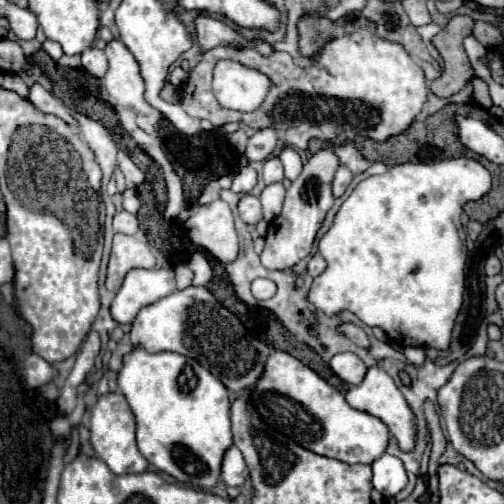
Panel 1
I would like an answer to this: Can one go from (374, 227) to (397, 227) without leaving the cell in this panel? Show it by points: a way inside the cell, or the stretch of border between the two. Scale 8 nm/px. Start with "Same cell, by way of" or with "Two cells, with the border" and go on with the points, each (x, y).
Same cell, by way of (385, 224)

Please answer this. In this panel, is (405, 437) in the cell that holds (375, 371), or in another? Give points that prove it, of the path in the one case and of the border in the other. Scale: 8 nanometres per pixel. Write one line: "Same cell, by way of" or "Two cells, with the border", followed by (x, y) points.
Same cell, by way of (392, 405)

